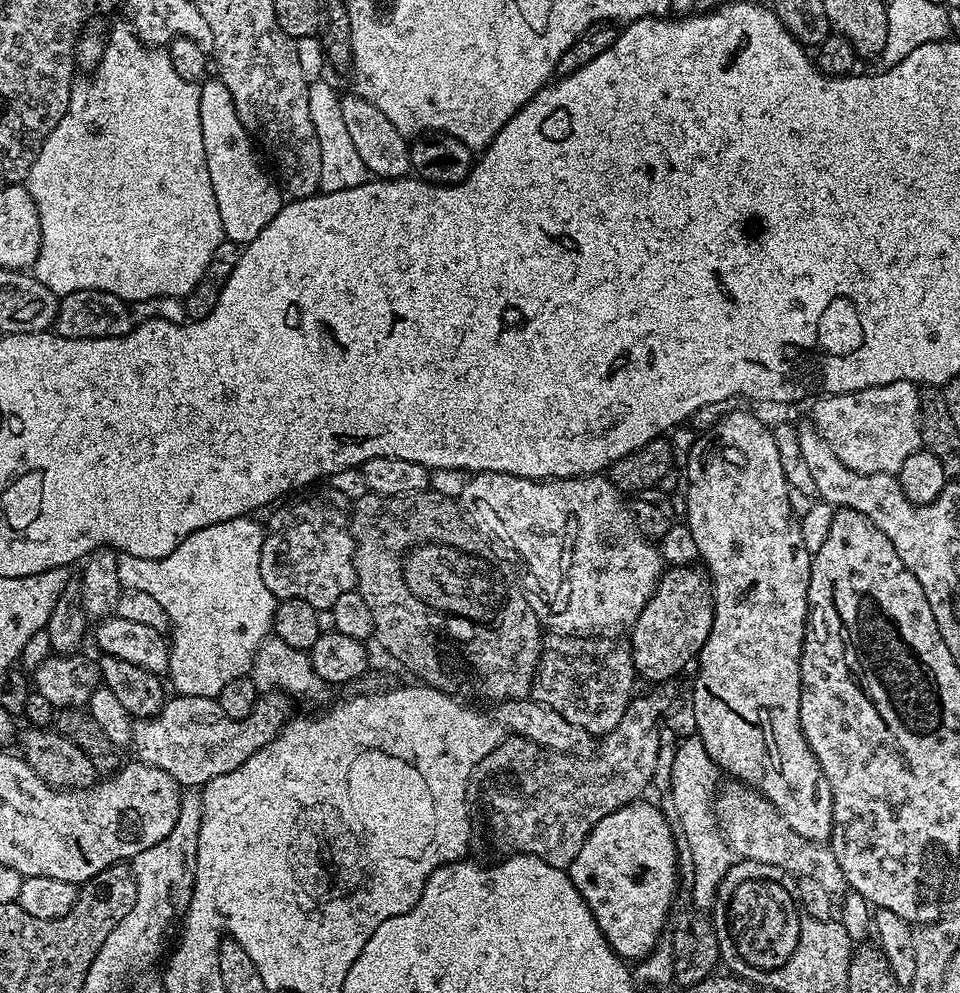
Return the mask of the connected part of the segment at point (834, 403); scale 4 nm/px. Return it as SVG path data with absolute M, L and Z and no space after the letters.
M903 380L857 392L822 396L811 405L813 408L810 420L816 425L816 430L822 434L822 438L830 442L830 450L834 450L836 457L846 466L850 466L850 470L867 476L883 472L896 474L899 473L902 462L906 462L910 454L919 452L922 448L920 443L920 393L921 389L917 385Z

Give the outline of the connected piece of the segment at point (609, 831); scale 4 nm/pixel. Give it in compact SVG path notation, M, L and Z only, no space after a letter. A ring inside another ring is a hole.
M633 802L614 810L614 814L606 814L606 818L594 826L586 842L582 842L582 850L578 850L574 862L566 869L568 877L594 914L606 942L625 962L643 961L656 949L656 943L665 931L664 923L668 920L672 899L676 896L677 833L674 828L672 833L667 818L654 805L644 803Z

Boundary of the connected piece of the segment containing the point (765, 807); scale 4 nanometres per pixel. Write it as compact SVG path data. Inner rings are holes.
M733 779L727 783L721 783L714 796L716 827L739 859L766 862L799 879L811 878L831 894L845 891L842 866L838 866L838 858L834 858L827 843L802 838L802 834L792 829L790 822L778 814L776 807L757 788Z

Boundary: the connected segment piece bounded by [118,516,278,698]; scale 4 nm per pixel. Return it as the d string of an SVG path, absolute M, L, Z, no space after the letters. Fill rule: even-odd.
M239 516L221 524L206 526L202 530L198 530L194 534L187 536L173 552L157 560L134 558L133 556L125 555L121 555L118 559L118 578L120 579L121 585L130 592L150 594L162 605L162 610L166 610L170 625L170 647L168 649L168 653L172 659L170 672L171 675L176 675L172 680L172 684L176 687L175 691L181 696L210 696L215 698L222 690L222 686L226 686L226 682L234 682L234 678L242 678L243 676L249 675L252 670L252 663L254 662L254 654L260 649L261 644L269 639L270 633L272 632L272 619L276 613L278 601L274 594L270 594L270 590L266 590L266 582L262 582L260 555L262 554L262 546L264 545L265 529L261 525L259 528L254 521L255 519Z

